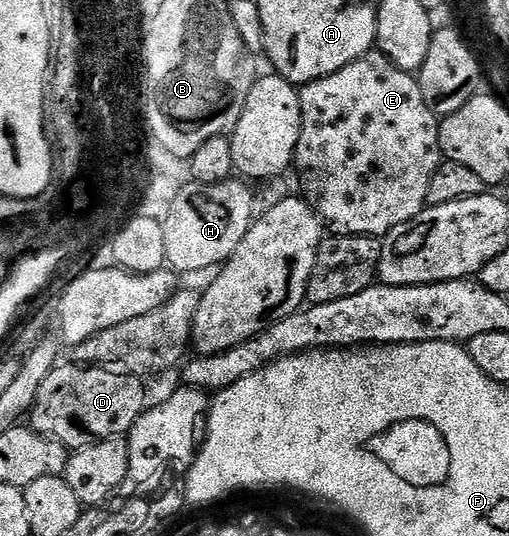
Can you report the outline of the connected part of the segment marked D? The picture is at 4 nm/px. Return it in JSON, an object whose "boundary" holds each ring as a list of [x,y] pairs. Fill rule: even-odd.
{"boundary":[[[68,363],[54,368],[43,386],[39,386],[33,410],[27,417],[28,427],[70,450],[86,448],[98,440],[128,437],[146,409],[142,377],[109,366]]]}

